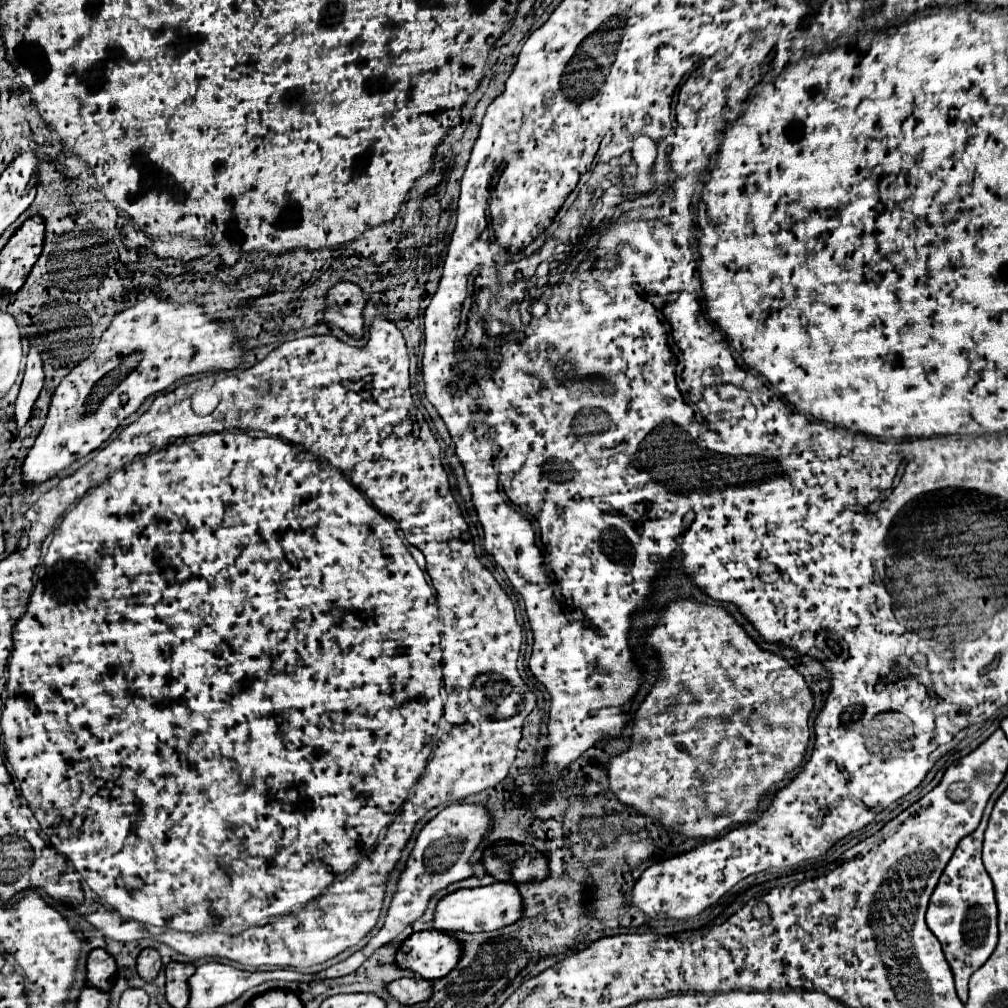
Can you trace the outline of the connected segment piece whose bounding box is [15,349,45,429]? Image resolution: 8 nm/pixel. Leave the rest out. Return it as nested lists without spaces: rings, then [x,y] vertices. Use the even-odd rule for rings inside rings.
[[[31,349],[27,355],[27,365],[25,365],[25,375],[23,375],[23,383],[15,401],[15,423],[17,429],[23,429],[29,421],[33,403],[43,387],[43,367],[41,367],[41,355],[37,349]]]

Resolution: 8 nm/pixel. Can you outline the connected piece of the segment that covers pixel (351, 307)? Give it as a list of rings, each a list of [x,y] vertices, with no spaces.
[[[335,283],[325,295],[323,321],[329,327],[339,327],[347,335],[359,339],[363,335],[363,307],[363,291],[355,283]]]

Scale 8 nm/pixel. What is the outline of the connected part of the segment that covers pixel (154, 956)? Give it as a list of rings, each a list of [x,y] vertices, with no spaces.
[[[143,949],[139,953],[139,957],[137,957],[137,973],[139,973],[139,977],[143,981],[151,983],[157,977],[157,973],[161,971],[161,967],[163,967],[161,957],[159,957],[159,953],[155,949]]]

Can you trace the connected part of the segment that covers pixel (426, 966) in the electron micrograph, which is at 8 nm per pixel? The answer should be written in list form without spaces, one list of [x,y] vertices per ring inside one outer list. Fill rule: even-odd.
[[[435,929],[419,931],[407,937],[397,951],[397,965],[411,969],[423,979],[445,977],[459,959],[459,941]]]

